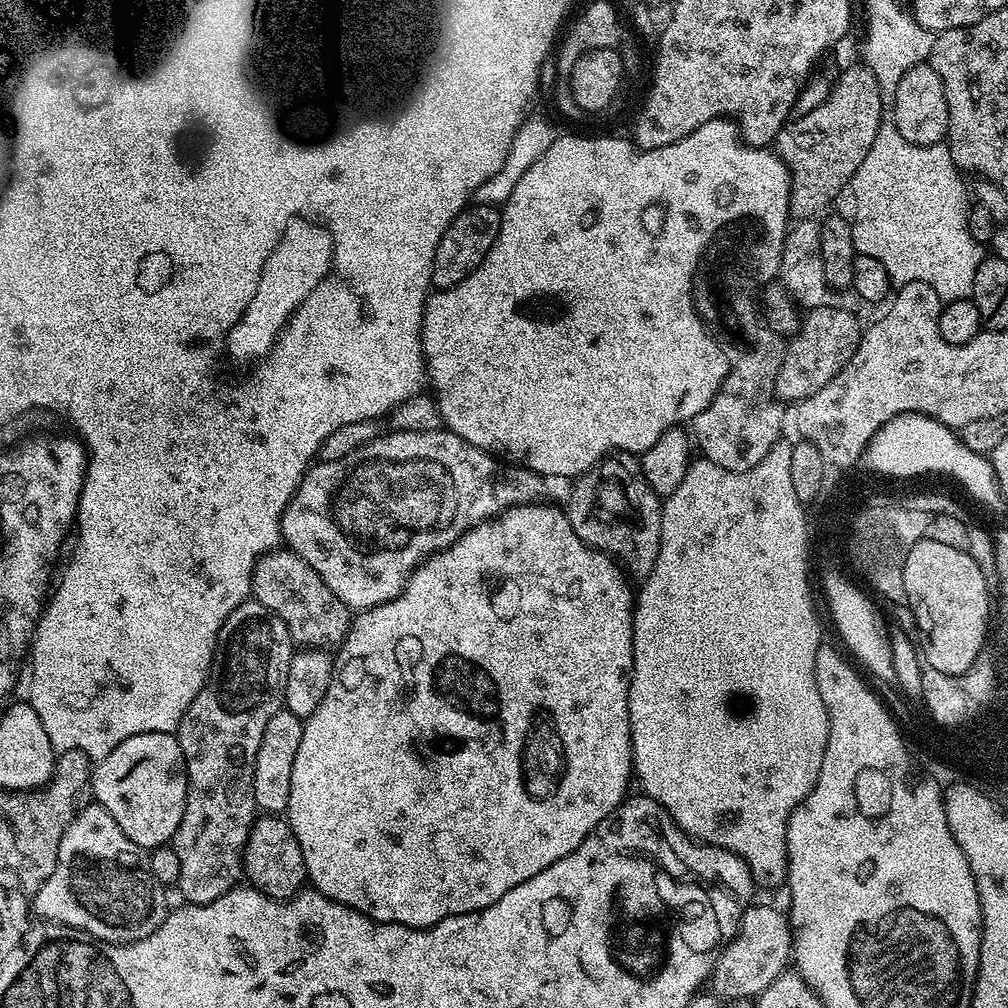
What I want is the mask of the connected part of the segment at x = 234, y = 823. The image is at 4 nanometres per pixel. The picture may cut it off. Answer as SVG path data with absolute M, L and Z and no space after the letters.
M254 598L244 600L225 618L216 635L214 663L204 681L202 690L184 711L178 729L184 760L188 763L188 793L182 822L170 844L175 848L180 863L176 886L185 894L187 903L209 904L214 898L222 898L242 880L244 844L255 822L258 809L254 798L254 766L258 758L258 746L266 732L266 722L284 708L286 678L290 674L290 662L294 655L294 641L286 622L278 618L266 606Z

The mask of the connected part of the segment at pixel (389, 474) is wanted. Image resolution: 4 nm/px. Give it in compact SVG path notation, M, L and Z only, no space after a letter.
M441 430L439 432L393 432L376 436L369 444L363 444L358 450L346 454L346 458L337 460L320 460L313 463L300 480L298 490L292 496L292 500L286 506L286 510L280 515L280 535L283 543L294 553L298 554L330 586L330 590L350 610L363 610L373 608L382 602L390 602L406 586L411 578L412 571L419 564L423 564L426 557L433 552L442 552L449 548L454 541L463 536L469 528L476 528L480 524L496 519L507 508L516 508L520 504L535 504L541 499L544 492L545 477L539 472L532 472L529 468L517 466L512 462L500 462L496 464L497 457L490 452L484 452L478 446L458 438L453 432Z

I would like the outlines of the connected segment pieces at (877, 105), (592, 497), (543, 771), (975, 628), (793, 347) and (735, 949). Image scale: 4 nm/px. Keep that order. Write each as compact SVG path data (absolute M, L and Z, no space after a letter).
M856 62L853 68L848 68L831 85L828 97L814 110L801 116L789 119L788 123L780 129L774 141L775 151L781 160L788 166L792 176L792 189L790 190L789 213L796 220L810 220L819 217L825 211L824 207L839 194L849 187L852 176L870 150L875 135L882 123L880 111L885 109L885 104L879 100L879 86L874 74L863 63Z
M613 451L595 468L575 477L573 484L566 515L578 538L619 561L629 577L646 578L654 570L660 549L662 500L650 490L640 456Z
M544 704L532 708L532 716L528 716L528 728L524 728L524 736L520 740L520 792L532 800L532 804L554 806L562 798L564 780L568 780L570 770L570 742L565 721L558 710Z
M922 539L906 554L904 576L907 607L912 607L913 618L928 639L924 648L922 644L926 663L948 675L970 670L990 632L990 590L982 583L983 570L973 553Z
M809 308L803 313L800 327L795 335L787 341L782 358L782 366L778 370L775 391L781 392L791 402L799 402L818 394L850 358L854 358L854 350L858 350L862 335L862 324L856 321L852 312L844 308Z
M757 903L740 919L740 930L722 949L718 967L710 980L717 997L755 998L766 991L789 967L792 955L792 929L783 911Z

